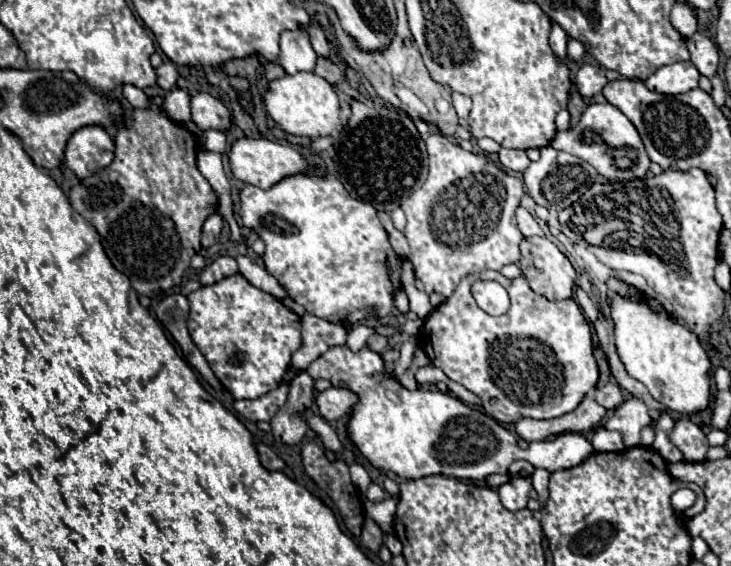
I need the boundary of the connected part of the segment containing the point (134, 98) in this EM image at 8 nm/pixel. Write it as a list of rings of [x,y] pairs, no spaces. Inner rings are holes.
[[[124,84],[124,98],[134,106],[134,108],[150,108],[150,96],[136,88],[136,86],[128,86]]]

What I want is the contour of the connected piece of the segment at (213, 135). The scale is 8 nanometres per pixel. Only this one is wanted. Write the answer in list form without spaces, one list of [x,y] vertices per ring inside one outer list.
[[[206,130],[206,150],[224,155],[226,152],[226,132],[222,130]]]

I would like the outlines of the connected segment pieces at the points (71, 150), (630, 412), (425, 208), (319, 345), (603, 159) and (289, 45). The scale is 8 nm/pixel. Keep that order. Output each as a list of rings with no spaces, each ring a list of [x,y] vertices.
[[[86,126],[80,128],[78,132],[72,134],[72,138],[68,140],[66,146],[66,166],[78,176],[78,178],[88,178],[92,176],[96,170],[106,168],[114,158],[114,142],[112,138],[106,134],[104,128],[100,126]]]
[[[630,398],[614,410],[614,414],[608,418],[604,428],[618,430],[622,434],[624,446],[634,448],[640,446],[640,432],[648,424],[650,424],[650,414],[646,404],[638,398]]]
[[[442,134],[426,140],[430,174],[420,190],[402,202],[408,218],[404,236],[410,244],[410,260],[426,292],[450,296],[468,274],[500,270],[520,260],[518,244],[524,238],[516,226],[514,210],[524,194],[522,180],[506,174],[484,156],[462,150]]]
[[[302,316],[302,346],[292,354],[290,366],[296,370],[306,370],[320,354],[330,346],[346,344],[348,330],[342,324],[332,324],[316,316]]]
[[[608,102],[590,104],[584,110],[584,114],[582,114],[580,122],[576,124],[576,128],[564,130],[564,132],[556,132],[556,136],[554,136],[550,146],[586,160],[588,164],[592,164],[596,168],[596,172],[600,176],[604,176],[604,178],[608,178],[612,182],[614,180],[626,182],[626,180],[644,178],[648,168],[650,168],[650,160],[646,156],[646,150],[644,150],[640,134],[636,132],[632,122],[618,108],[614,108]]]
[[[304,28],[284,30],[280,34],[280,58],[278,62],[284,66],[288,74],[296,72],[314,72],[316,52],[310,44],[310,36]]]

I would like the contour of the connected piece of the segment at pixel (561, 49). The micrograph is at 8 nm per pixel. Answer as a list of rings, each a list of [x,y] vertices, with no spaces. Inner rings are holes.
[[[552,24],[552,32],[550,32],[550,48],[554,50],[556,58],[560,62],[566,60],[566,42],[568,42],[568,36],[566,32],[558,26],[558,24]]]

